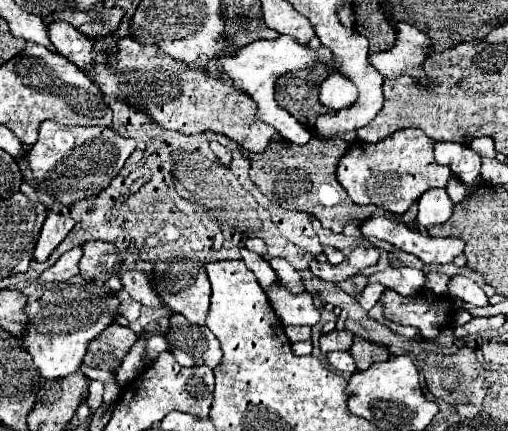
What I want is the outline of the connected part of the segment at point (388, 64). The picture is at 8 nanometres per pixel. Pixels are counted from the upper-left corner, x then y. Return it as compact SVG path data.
M408 23L396 25L396 35L398 35L396 45L390 51L374 53L370 55L368 61L376 69L380 69L384 79L398 77L400 73L410 73L414 81L424 81L426 75L420 69L420 63L430 53L428 37Z

